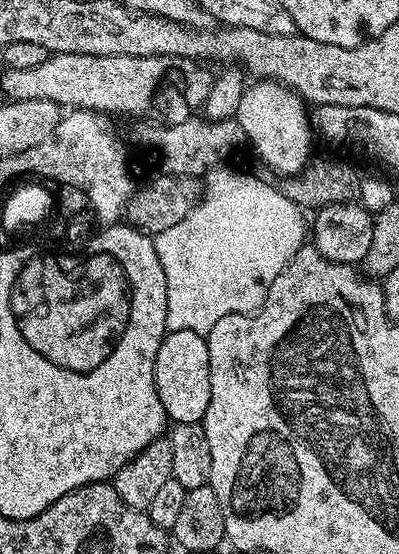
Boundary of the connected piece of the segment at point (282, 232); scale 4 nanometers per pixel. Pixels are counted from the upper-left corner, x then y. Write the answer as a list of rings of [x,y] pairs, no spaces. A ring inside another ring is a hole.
[[[230,166],[212,168],[206,173],[202,189],[202,200],[192,210],[192,214],[188,214],[188,218],[184,218],[184,222],[176,222],[176,226],[172,226],[172,230],[164,230],[158,236],[154,237],[156,254],[160,254],[160,266],[164,266],[164,278],[168,278],[168,314],[166,315],[166,327],[171,332],[175,332],[176,330],[192,330],[193,332],[205,334],[212,330],[212,326],[216,326],[216,322],[220,322],[220,318],[224,318],[228,314],[257,312],[265,302],[272,282],[276,282],[276,278],[280,278],[284,266],[288,266],[288,262],[292,262],[296,250],[300,250],[307,243],[307,217],[306,220],[302,217],[305,216],[303,209],[293,204],[284,195],[281,187],[274,185],[273,188],[268,181],[261,180],[258,176],[249,176],[246,172],[237,172],[234,168],[226,167]]]

